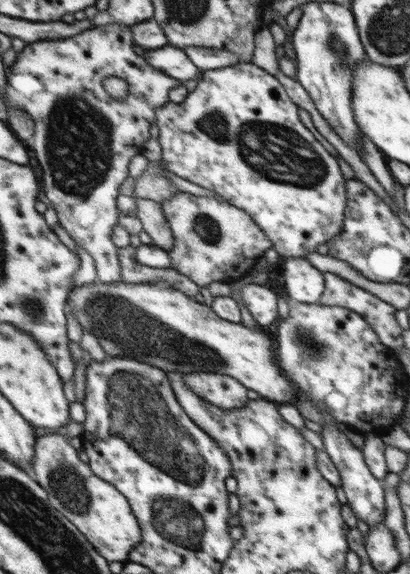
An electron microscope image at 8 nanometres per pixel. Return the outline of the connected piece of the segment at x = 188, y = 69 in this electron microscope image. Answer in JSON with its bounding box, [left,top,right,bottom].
[145,47,201,83]

